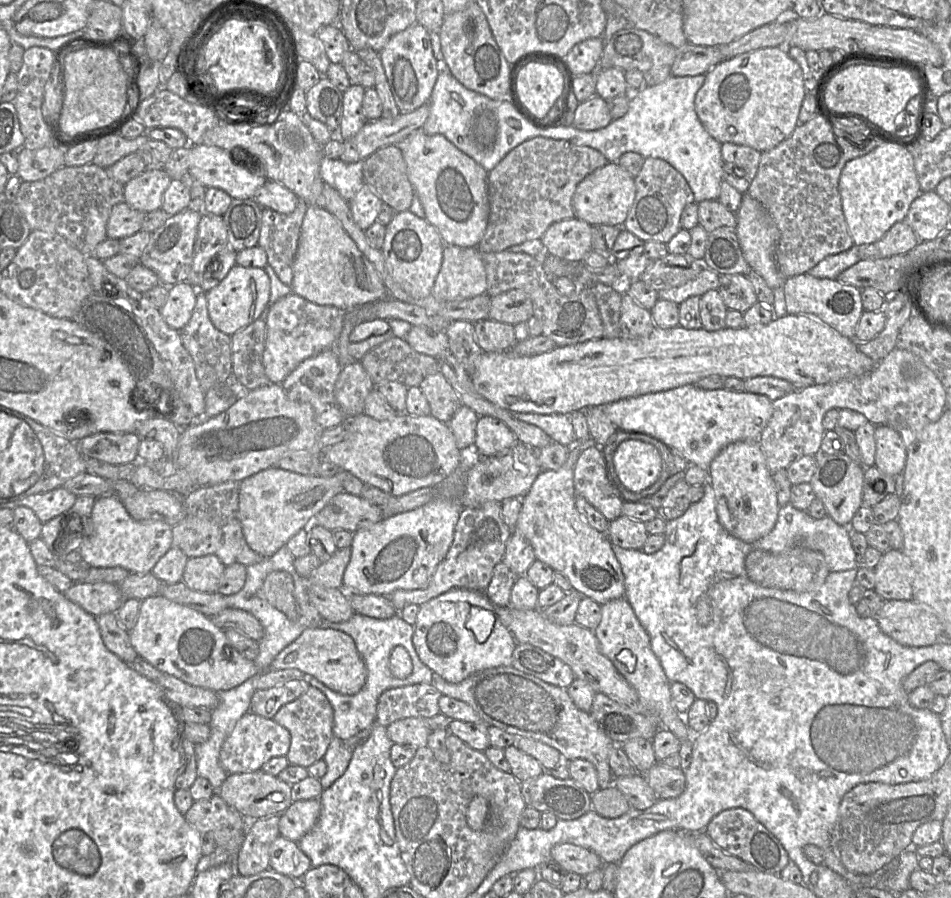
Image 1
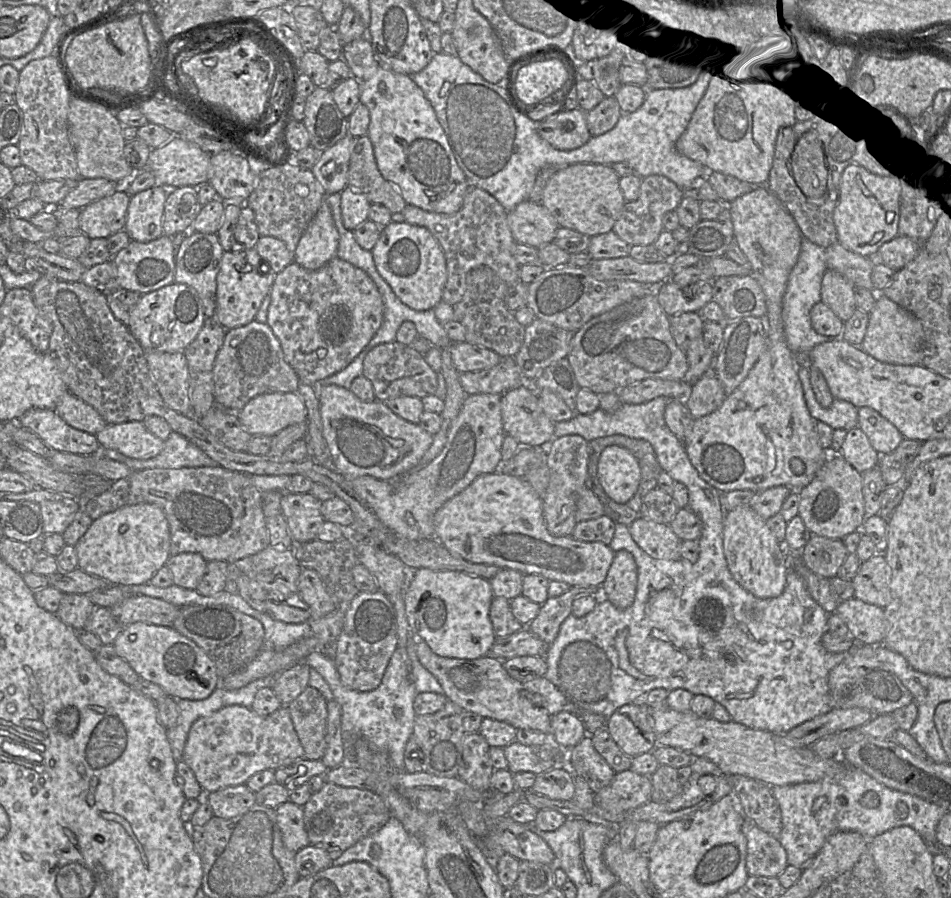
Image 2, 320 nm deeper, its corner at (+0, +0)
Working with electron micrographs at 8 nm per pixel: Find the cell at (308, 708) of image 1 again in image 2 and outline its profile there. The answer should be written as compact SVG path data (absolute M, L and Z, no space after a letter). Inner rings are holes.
M308 686L287 705L305 759L320 760L325 754L327 703L317 689Z

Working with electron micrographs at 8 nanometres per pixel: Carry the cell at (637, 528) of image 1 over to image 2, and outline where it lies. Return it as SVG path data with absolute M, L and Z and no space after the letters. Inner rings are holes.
M641 517L629 525L630 534L637 545L650 557L664 560L680 559L681 540L668 524Z

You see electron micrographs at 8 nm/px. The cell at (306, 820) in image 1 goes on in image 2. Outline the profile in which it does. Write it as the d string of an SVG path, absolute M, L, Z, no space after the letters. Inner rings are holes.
M325 782L318 792L312 793L303 806L303 812L310 845L326 850L332 860L359 840L376 833L391 817L388 806L375 792L329 782Z

